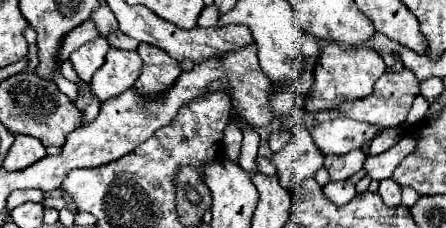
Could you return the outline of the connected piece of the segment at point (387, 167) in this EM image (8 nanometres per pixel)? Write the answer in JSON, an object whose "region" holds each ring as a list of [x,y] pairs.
{"region":[[[403,136],[387,152],[381,152],[381,154],[375,154],[375,156],[367,156],[365,162],[363,162],[363,170],[371,180],[391,178],[395,166],[413,150],[415,150],[415,138],[413,136]]]}

